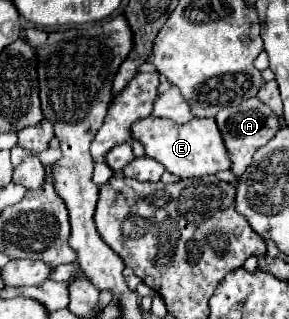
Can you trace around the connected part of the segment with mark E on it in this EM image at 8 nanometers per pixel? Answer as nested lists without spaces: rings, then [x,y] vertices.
[[[145,118],[135,122],[133,138],[137,138],[145,146],[145,154],[161,162],[169,172],[179,178],[197,178],[207,174],[217,174],[221,170],[229,170],[231,158],[227,158],[227,148],[223,146],[223,136],[219,134],[215,118],[193,118],[187,124],[171,122],[169,118]]]

